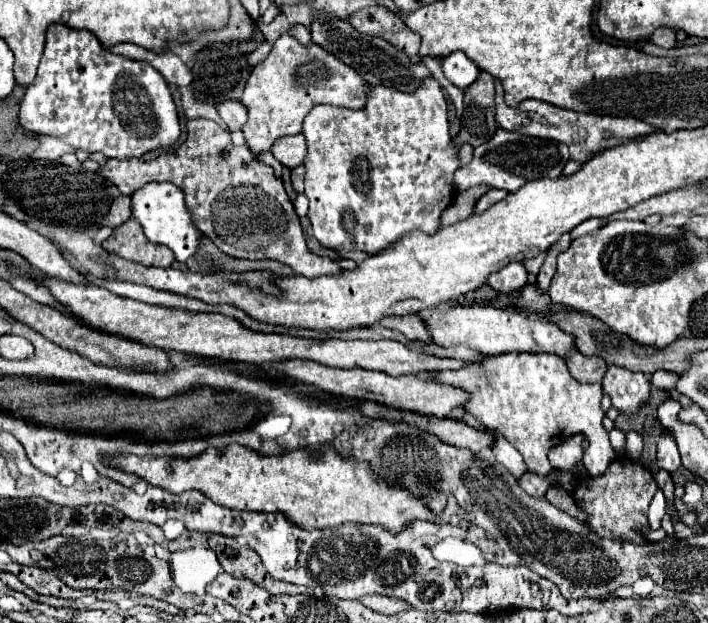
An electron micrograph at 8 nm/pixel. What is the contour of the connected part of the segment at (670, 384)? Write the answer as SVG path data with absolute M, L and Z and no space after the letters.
M656 370L656 372L650 376L650 380L652 380L652 384L654 384L656 388L672 390L672 388L676 388L676 382L680 380L680 374L676 376L675 373L666 372L666 370Z

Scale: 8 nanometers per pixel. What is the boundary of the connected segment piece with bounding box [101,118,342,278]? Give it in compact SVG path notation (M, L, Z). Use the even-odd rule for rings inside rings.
M194 118L186 122L186 128L188 136L176 148L152 160L110 158L101 168L102 176L114 182L122 194L132 194L132 190L152 180L176 184L184 192L186 208L196 226L204 228L204 234L234 258L278 260L306 278L342 272L336 260L320 258L308 250L298 214L284 190L282 178L274 174L272 166L254 158L248 146L234 146L230 132L214 120Z

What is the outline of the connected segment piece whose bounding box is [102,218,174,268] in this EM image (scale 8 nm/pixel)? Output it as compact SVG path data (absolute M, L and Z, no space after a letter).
M134 218L118 226L112 236L102 242L102 248L108 254L120 256L130 262L140 262L144 266L166 268L174 262L172 250L162 244L152 244L148 238L144 238L144 232L140 230L140 224Z

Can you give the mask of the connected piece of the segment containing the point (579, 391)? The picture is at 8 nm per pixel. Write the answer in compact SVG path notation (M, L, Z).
M510 352L486 356L480 362L466 362L460 370L430 372L428 378L438 384L466 390L470 400L464 404L464 412L474 416L484 428L502 434L522 454L530 472L546 476L553 468L548 460L548 450L572 434L584 434L590 442L582 458L590 477L603 474L616 458L608 440L608 430L602 426L602 386L580 384L574 380L566 362L556 354Z

